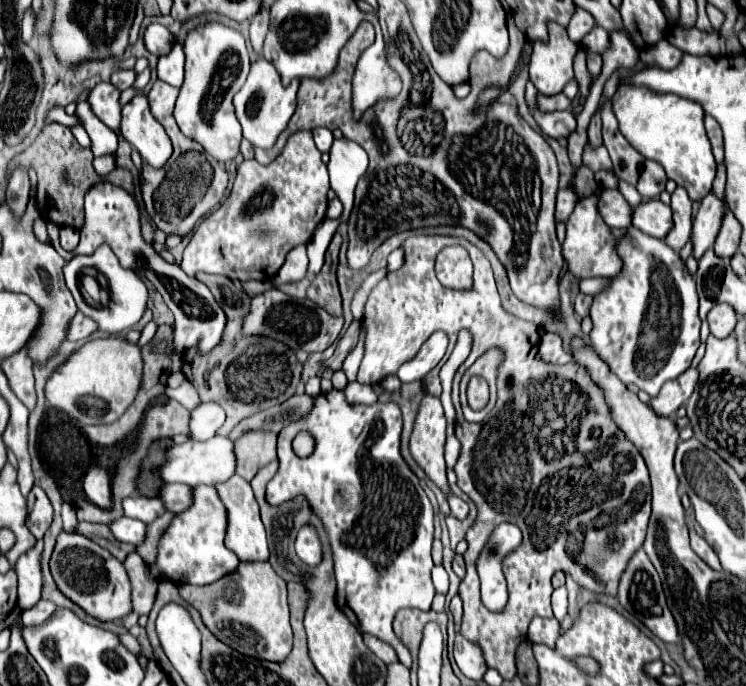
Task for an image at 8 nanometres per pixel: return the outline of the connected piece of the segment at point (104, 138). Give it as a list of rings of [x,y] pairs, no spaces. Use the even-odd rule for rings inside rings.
[[[86,100],[76,104],[76,116],[80,120],[80,124],[84,126],[84,130],[88,132],[90,140],[92,140],[92,154],[94,156],[104,156],[104,154],[114,154],[116,146],[118,146],[118,138],[116,132],[110,130],[106,124],[102,124],[94,112],[90,110],[90,104]]]

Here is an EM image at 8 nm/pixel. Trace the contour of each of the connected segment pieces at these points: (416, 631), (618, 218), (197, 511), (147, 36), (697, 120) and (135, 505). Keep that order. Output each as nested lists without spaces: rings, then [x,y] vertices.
[[[400,610],[394,618],[394,630],[404,630],[404,644],[408,646],[412,658],[416,658],[418,654],[418,646],[422,640],[422,626],[426,622],[438,622],[442,630],[446,630],[446,614],[442,612],[420,612],[420,610]]]
[[[598,190],[596,198],[598,198],[598,212],[610,228],[630,226],[632,208],[630,208],[630,204],[624,202],[624,198],[618,190]]]
[[[194,486],[192,504],[176,514],[158,542],[158,556],[152,572],[164,572],[172,584],[180,584],[184,578],[184,584],[206,586],[232,572],[236,564],[239,564],[237,556],[224,546],[224,506],[216,496],[214,486]]]
[[[150,24],[144,32],[144,48],[150,54],[162,56],[162,52],[168,52],[168,44],[172,44],[172,34],[162,24]]]
[[[624,82],[612,96],[612,110],[618,120],[622,136],[642,156],[662,164],[666,176],[678,186],[686,188],[690,200],[702,200],[716,176],[716,162],[710,150],[710,140],[704,130],[704,110],[692,100],[684,100],[676,94],[658,94],[646,86]]]
[[[132,494],[122,502],[122,510],[124,516],[134,518],[134,520],[142,520],[142,522],[154,522],[156,516],[164,514],[164,506],[158,498],[144,498],[140,494]]]

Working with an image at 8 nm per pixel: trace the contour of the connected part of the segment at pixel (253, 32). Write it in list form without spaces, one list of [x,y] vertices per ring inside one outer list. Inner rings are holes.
[[[262,6],[256,16],[252,18],[250,22],[250,42],[252,42],[252,48],[260,54],[260,48],[264,44],[264,38],[266,38],[266,32],[268,32],[268,24],[270,24],[270,10],[266,6]]]

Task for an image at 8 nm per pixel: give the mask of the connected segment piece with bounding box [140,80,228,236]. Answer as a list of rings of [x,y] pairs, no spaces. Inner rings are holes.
[[[156,80],[156,82],[152,82],[146,98],[148,98],[152,116],[164,126],[166,134],[170,136],[174,152],[168,158],[168,162],[164,164],[164,168],[160,168],[160,170],[154,170],[146,162],[142,164],[142,168],[140,168],[142,204],[144,204],[144,210],[150,218],[150,222],[158,230],[162,230],[168,236],[170,234],[186,236],[194,228],[194,224],[222,200],[226,184],[228,184],[228,174],[220,166],[220,162],[214,160],[198,142],[188,140],[176,128],[172,108],[178,98],[178,88],[172,88],[168,84]]]

